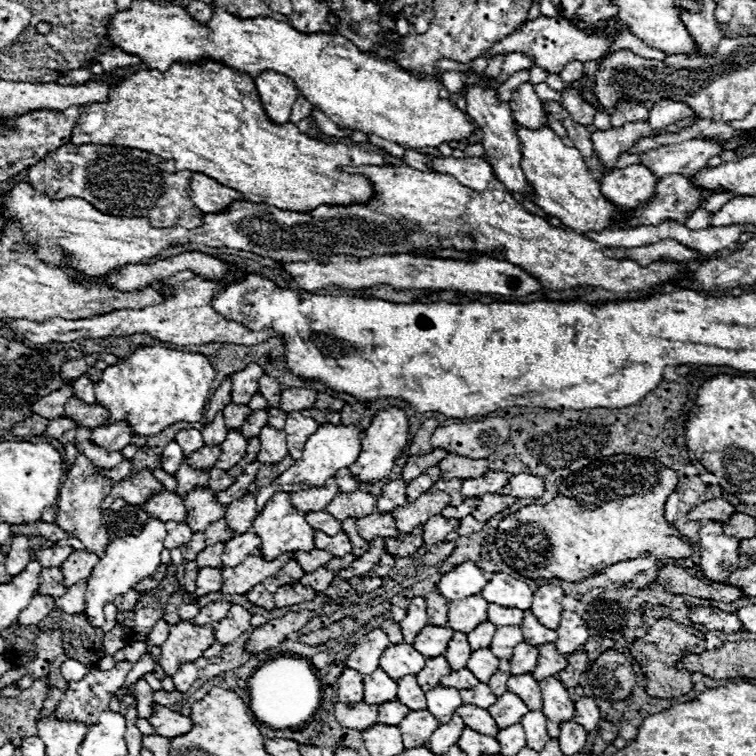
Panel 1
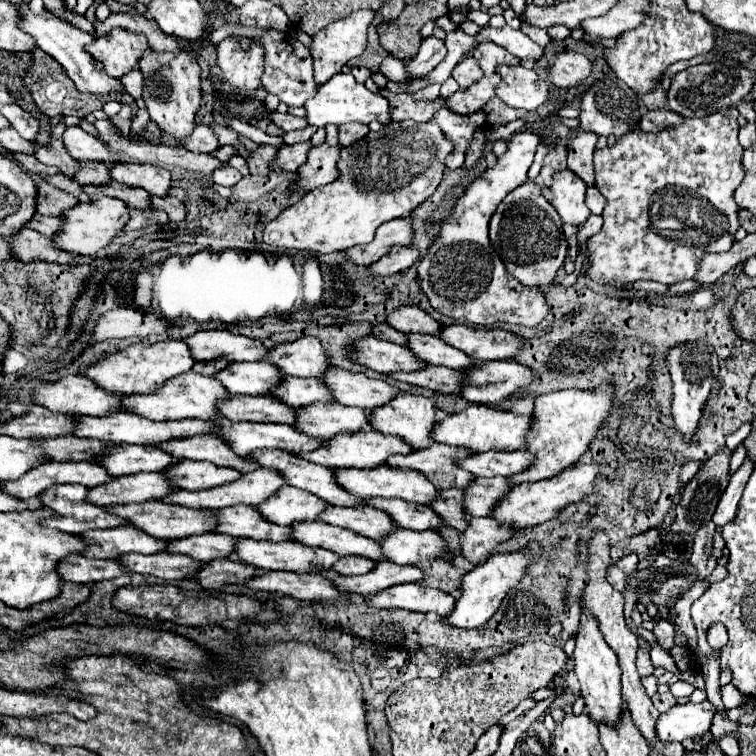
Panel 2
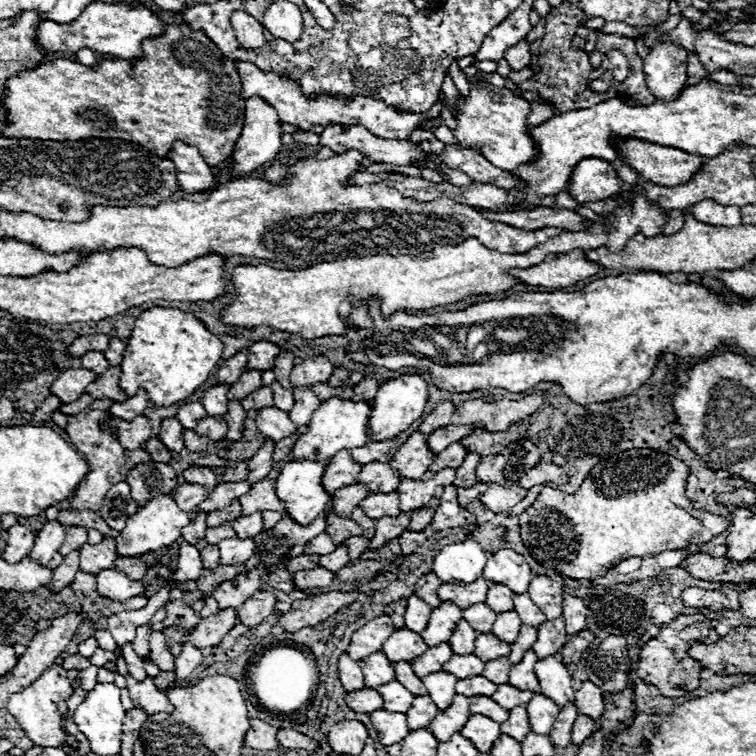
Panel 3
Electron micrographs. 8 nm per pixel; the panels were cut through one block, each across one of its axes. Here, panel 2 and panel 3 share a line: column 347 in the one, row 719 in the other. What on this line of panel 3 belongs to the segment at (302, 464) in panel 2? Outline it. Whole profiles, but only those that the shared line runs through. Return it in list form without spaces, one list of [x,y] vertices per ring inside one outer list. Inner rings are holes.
[[[472,696],[472,698],[468,698],[468,704],[470,704],[472,714],[480,712],[480,714],[488,716],[490,720],[496,720],[498,724],[508,720],[508,710],[500,708],[490,696]]]

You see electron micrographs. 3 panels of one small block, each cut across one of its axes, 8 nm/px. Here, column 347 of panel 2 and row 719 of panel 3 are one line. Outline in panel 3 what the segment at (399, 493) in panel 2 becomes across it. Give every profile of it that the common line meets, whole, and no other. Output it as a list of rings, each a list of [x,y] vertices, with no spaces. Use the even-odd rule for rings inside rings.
[[[472,714],[468,718],[468,724],[464,724],[464,728],[460,730],[460,734],[466,740],[472,740],[478,752],[490,752],[492,744],[500,736],[500,726],[482,714]]]

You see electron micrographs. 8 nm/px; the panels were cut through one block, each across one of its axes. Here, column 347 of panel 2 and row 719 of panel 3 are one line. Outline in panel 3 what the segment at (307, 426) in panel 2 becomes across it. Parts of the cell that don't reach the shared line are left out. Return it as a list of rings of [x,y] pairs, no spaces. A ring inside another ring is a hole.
[[[416,696],[412,708],[406,714],[408,720],[408,728],[416,730],[416,728],[428,728],[428,724],[432,722],[432,718],[438,714],[440,710],[436,708],[436,704],[432,702],[430,696]]]

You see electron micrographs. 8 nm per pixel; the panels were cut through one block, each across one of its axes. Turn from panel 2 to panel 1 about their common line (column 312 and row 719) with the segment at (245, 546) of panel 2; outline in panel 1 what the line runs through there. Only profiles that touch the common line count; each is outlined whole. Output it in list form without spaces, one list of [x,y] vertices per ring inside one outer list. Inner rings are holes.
[[[552,676],[538,682],[542,690],[542,712],[548,716],[548,732],[552,738],[558,738],[560,724],[574,718],[574,702],[570,700],[564,684]]]

